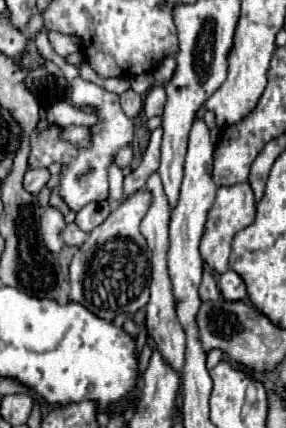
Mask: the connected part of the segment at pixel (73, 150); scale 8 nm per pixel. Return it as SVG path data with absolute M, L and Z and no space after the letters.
M75 77L71 83L71 97L69 103L75 109L93 107L95 115L99 117L93 127L89 127L89 143L91 147L77 147L71 141L61 139L63 129L59 125L49 125L47 129L39 131L33 129L31 133L31 153L29 153L29 169L37 167L49 167L51 163L61 163L65 169L61 171L61 181L57 185L57 193L61 199L69 205L71 211L79 211L83 205L91 201L105 201L109 195L109 183L107 183L107 169L113 163L115 153L121 147L131 145L133 141L133 121L123 113L119 105L119 95L85 81L81 77Z

